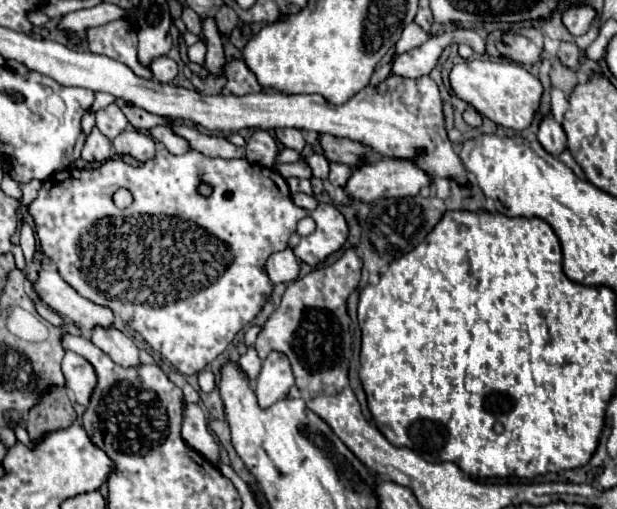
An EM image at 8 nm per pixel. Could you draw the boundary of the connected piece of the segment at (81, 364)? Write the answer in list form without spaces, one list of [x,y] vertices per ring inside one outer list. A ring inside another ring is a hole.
[[[67,350],[65,358],[63,358],[63,374],[65,374],[65,382],[67,382],[65,386],[73,392],[75,404],[87,406],[89,394],[93,392],[93,386],[97,384],[93,366],[79,354],[73,354],[71,350]]]

